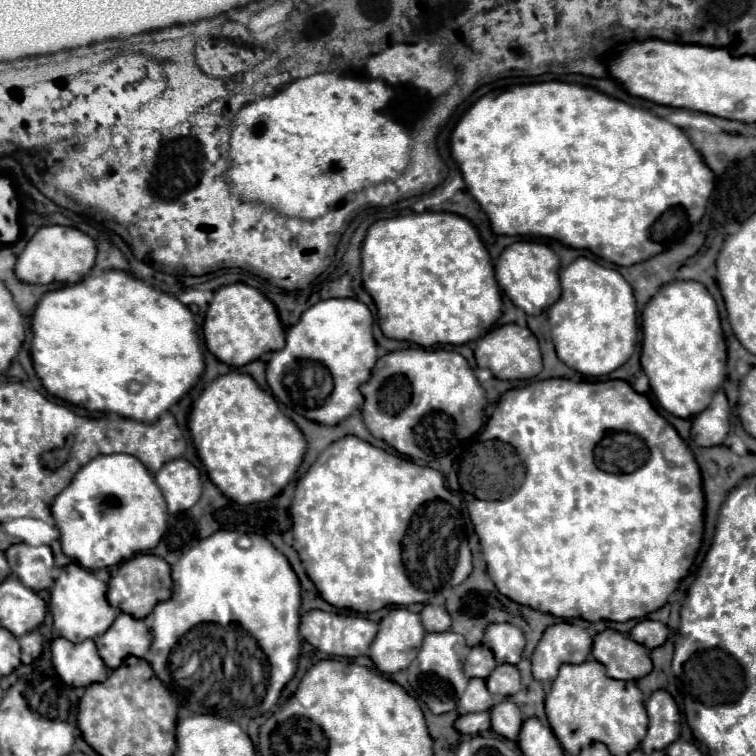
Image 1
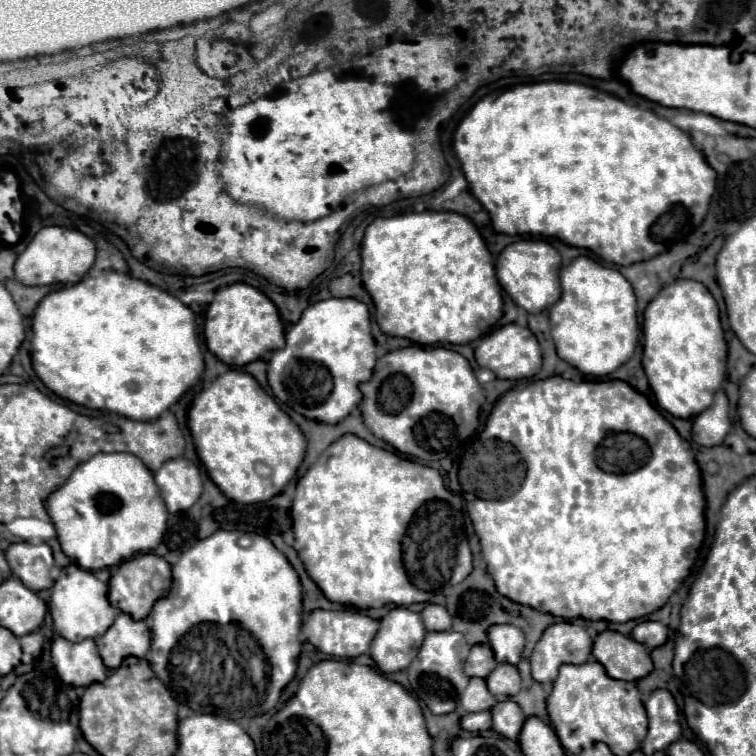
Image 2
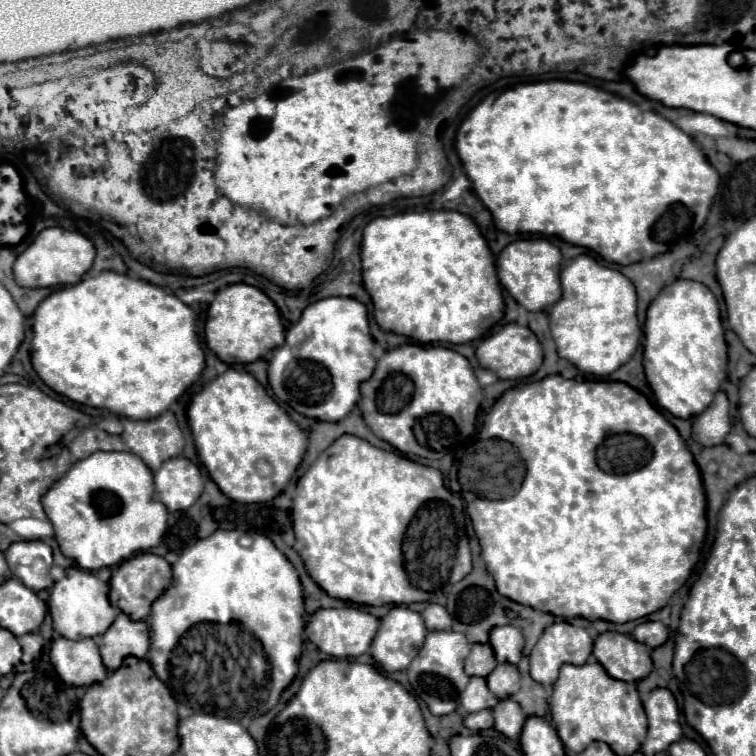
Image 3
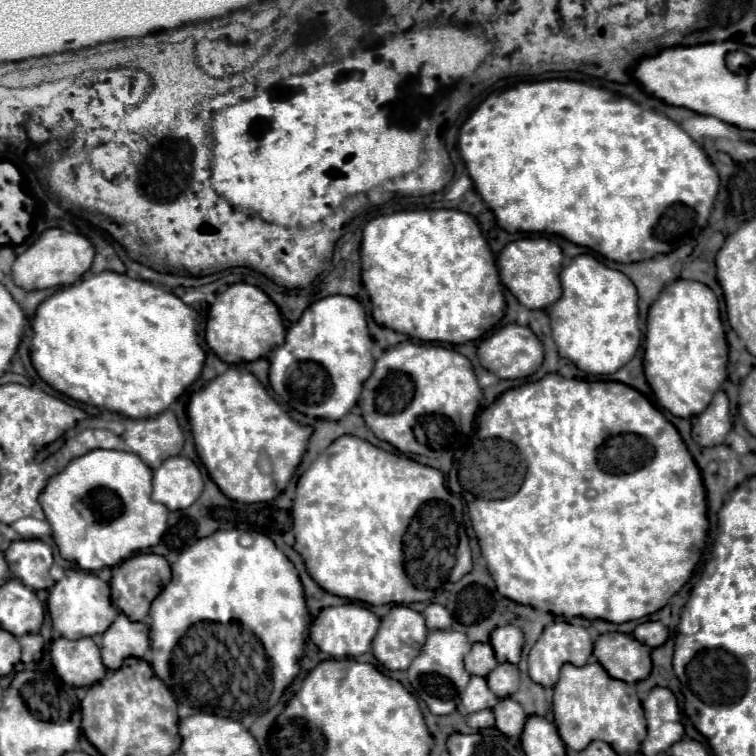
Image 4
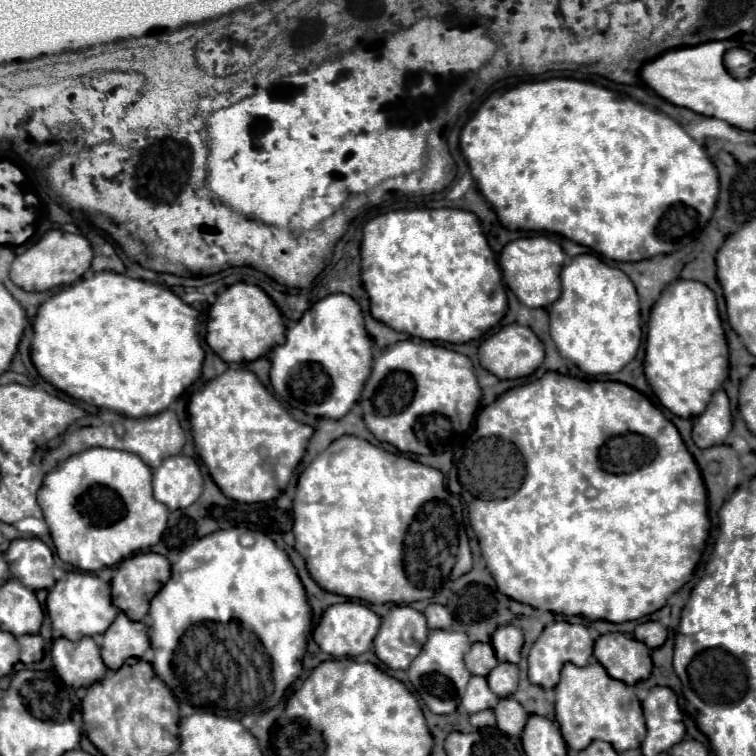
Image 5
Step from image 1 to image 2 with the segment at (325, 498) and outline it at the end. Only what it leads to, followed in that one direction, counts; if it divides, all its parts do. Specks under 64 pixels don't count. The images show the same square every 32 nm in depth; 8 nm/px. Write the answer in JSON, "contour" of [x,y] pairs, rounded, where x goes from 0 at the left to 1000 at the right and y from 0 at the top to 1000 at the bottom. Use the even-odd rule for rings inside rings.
{"contour":[[[458,574],[437,587],[423,606],[394,635],[386,664],[389,688],[389,728],[397,733],[407,762],[421,772],[434,794],[471,804],[503,804],[511,799],[540,802],[548,796],[566,796],[569,788],[542,772],[532,743],[532,712],[548,677],[566,661],[603,661],[587,646],[585,627],[574,619],[550,614],[521,598],[497,593],[484,582]]]}

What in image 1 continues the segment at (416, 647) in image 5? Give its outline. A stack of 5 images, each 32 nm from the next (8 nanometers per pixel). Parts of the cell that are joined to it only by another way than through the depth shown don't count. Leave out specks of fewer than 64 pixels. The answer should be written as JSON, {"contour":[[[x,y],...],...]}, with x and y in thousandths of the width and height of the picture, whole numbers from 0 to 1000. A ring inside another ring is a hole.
{"contour":[[[521,804],[503,820],[503,833],[489,854],[489,870],[508,892],[540,884],[556,862],[561,828],[553,812],[537,804]]]}

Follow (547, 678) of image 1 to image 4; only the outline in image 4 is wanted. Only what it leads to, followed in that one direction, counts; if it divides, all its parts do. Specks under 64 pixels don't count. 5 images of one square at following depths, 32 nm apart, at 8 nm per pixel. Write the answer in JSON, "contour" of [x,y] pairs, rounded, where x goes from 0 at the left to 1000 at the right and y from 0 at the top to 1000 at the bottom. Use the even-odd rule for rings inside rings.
{"contour":[[[733,823],[733,825],[722,828],[698,868],[698,881],[701,881],[698,892],[701,892],[704,902],[717,905],[720,910],[733,907],[738,902],[738,892],[741,892],[743,878],[754,876],[759,881],[772,881],[778,876],[778,870],[783,865],[783,852],[786,849],[783,849],[778,833],[770,828],[757,828],[751,823]]]}

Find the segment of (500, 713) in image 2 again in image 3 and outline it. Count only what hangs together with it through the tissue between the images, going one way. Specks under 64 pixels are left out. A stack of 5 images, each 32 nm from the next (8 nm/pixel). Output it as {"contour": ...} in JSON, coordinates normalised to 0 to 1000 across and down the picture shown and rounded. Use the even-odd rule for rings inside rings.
{"contour":[[[677,923],[661,926],[651,942],[653,942],[653,963],[659,968],[664,968],[672,976],[685,976],[688,974],[696,944],[685,934],[685,929],[680,929]]]}

